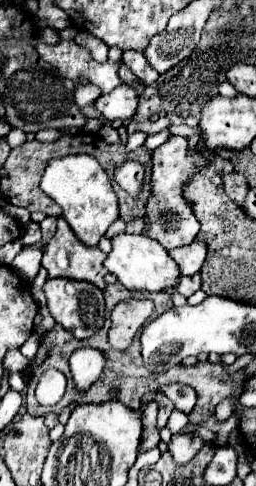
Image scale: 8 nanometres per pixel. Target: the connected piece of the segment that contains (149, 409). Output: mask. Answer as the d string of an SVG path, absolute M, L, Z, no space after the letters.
M151 400L145 404L145 424L143 424L143 440L139 446L139 452L155 448L159 444L159 428L157 428L157 402Z

